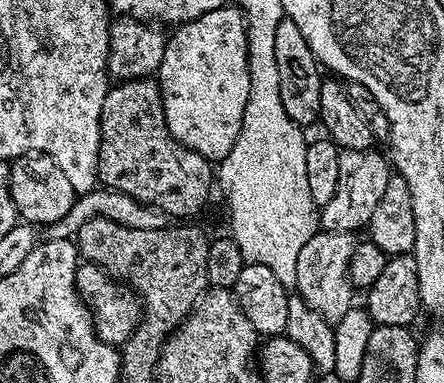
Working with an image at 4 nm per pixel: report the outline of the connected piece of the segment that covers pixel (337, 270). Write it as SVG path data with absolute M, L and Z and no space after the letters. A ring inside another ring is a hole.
M318 230L311 241L303 245L299 252L299 266L295 268L296 294L307 301L307 305L311 305L311 309L315 309L319 317L334 325L343 321L343 313L347 313L347 309L355 303L355 288L349 282L349 258L354 242L354 236L344 231Z

